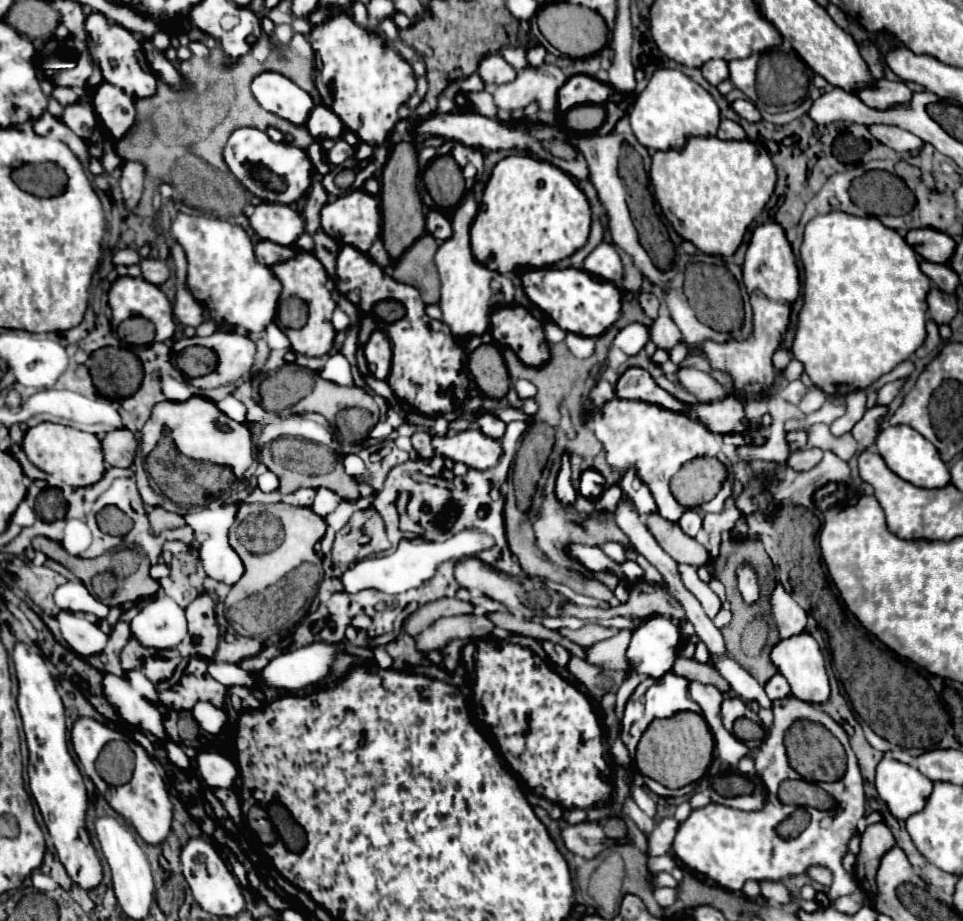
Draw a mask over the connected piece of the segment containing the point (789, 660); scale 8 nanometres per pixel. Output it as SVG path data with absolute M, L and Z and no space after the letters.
M801 633L801 635L779 641L771 651L771 661L775 663L779 673L789 681L791 693L797 699L807 701L807 703L817 703L817 705L829 701L831 687L829 687L829 675L825 669L825 659L823 659L819 643L809 633Z

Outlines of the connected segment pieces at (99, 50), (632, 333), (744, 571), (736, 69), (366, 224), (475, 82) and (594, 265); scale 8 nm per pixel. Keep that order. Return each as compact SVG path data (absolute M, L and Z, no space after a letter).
M91 13L87 17L87 47L95 63L101 67L103 79L107 83L119 85L119 89L123 89L127 95L133 97L151 97L155 93L157 77L147 67L147 59L141 49L141 43L139 39L135 39L135 35L129 29L109 21L103 13Z
M631 323L615 337L613 345L625 351L627 355L637 355L647 341L649 341L649 327L641 323Z
M741 567L737 571L737 579L739 579L739 591L743 599L747 603L757 603L759 601L759 581L757 581L755 571L751 571L751 567Z
M751 55L747 59L735 59L729 63L729 71L731 71L731 83L741 89L751 101L757 101L755 95L755 71L757 71L757 61L759 55Z
M357 189L357 191L351 191L343 197L337 197L335 201L327 203L323 209L321 209L321 225L323 225L323 231L335 239L339 245L351 245L363 253L369 251L371 243L379 237L381 233L381 213L379 213L379 203L373 195L369 195L367 191L363 189Z
M473 73L471 77L467 77L467 79L463 79L463 81L459 81L457 83L463 91L483 91L487 85L483 83L483 79L477 75L477 73Z
M601 241L585 259L585 271L597 277L603 277L611 283L619 281L623 275L623 265L617 249L611 243Z

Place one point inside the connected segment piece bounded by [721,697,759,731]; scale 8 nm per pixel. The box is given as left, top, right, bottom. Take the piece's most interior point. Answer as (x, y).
(732, 708)

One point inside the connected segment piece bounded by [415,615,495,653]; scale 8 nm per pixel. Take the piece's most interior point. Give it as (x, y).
(441, 632)

